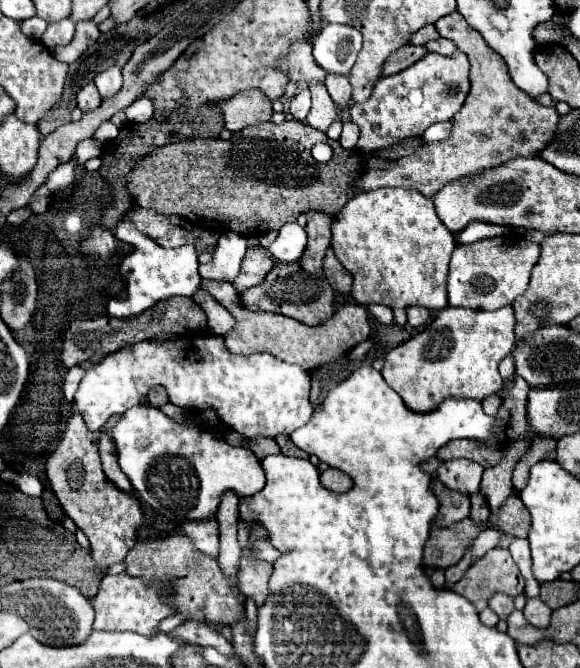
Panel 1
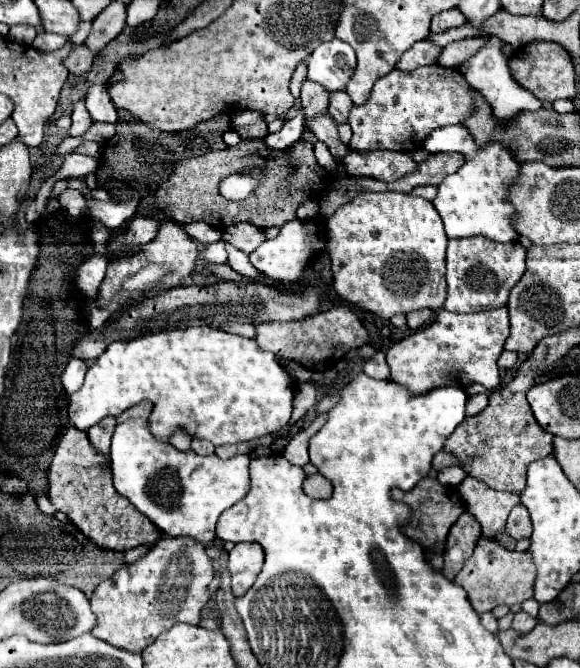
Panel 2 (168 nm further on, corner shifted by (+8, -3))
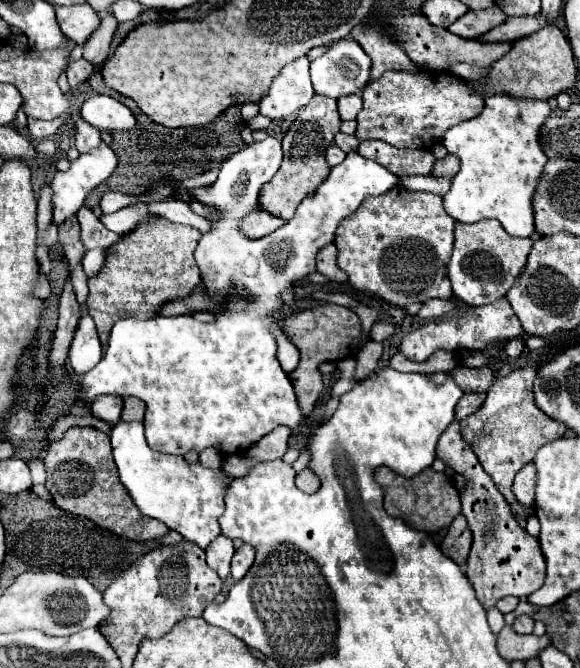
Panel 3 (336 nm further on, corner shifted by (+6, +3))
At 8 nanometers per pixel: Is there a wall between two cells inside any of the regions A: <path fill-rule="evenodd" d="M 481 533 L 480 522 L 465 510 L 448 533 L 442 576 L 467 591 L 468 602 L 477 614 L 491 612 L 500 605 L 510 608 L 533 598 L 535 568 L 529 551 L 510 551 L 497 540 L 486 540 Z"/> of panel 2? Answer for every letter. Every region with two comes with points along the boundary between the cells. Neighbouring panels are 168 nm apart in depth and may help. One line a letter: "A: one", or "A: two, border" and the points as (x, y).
A: two, border (480, 535), (473, 551), (454, 579)

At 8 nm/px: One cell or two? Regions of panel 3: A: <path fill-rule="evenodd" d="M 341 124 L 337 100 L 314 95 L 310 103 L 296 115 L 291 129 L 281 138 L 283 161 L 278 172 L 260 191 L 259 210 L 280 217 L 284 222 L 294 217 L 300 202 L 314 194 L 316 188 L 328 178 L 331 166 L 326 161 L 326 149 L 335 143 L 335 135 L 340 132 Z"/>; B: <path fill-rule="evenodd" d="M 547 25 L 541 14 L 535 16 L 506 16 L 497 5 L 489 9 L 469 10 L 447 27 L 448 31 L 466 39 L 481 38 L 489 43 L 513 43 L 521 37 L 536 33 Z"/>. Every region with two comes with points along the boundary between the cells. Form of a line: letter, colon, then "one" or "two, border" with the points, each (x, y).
A: one
B: two, border (507, 16), (504, 22), (488, 30), (481, 38)

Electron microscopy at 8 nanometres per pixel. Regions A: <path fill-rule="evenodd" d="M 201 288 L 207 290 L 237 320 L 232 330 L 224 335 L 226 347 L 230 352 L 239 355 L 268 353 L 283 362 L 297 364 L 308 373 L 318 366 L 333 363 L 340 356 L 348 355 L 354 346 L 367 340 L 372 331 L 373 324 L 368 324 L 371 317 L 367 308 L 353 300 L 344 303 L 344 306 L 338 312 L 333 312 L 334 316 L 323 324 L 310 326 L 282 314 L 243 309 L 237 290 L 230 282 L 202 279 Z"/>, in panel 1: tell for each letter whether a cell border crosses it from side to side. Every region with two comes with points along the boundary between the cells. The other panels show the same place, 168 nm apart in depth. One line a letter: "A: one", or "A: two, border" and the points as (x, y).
A: one

